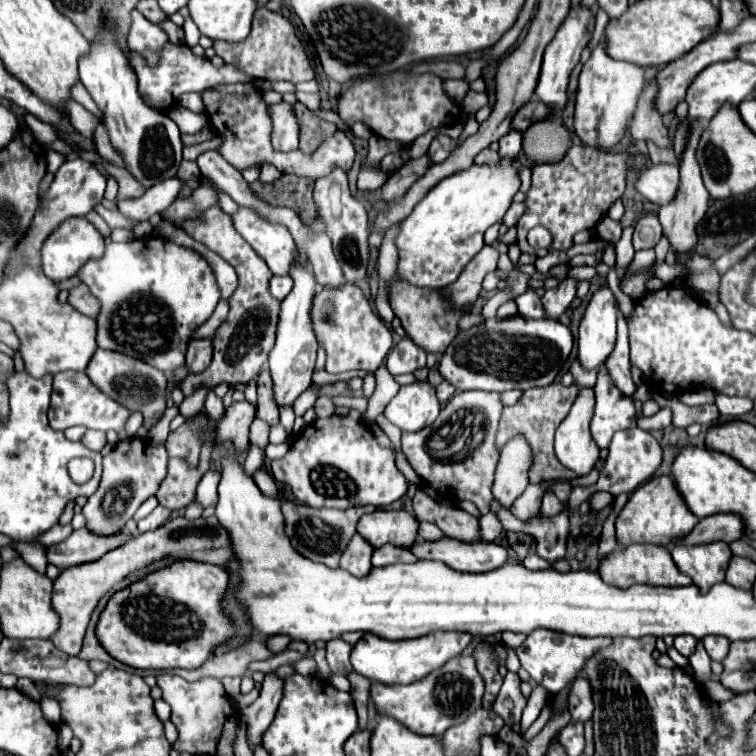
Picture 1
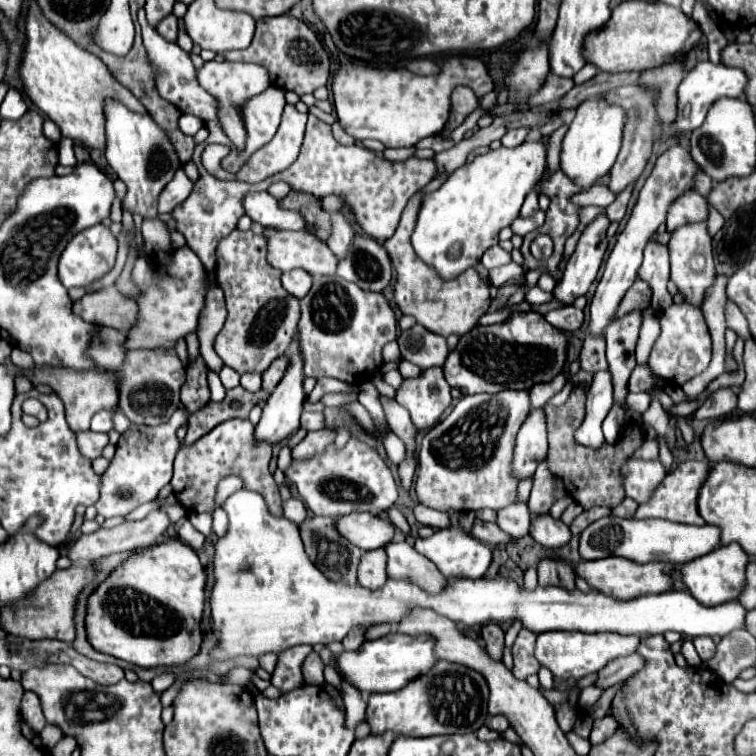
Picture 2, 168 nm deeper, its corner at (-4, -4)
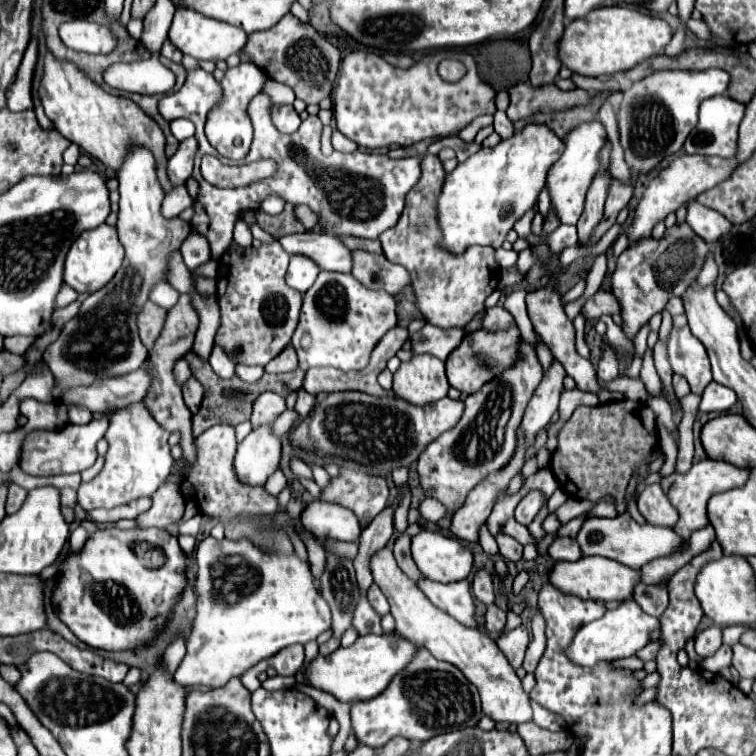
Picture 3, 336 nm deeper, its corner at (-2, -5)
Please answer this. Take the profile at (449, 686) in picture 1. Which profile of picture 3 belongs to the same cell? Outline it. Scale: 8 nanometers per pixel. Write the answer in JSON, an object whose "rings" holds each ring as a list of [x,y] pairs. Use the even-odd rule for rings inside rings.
{"rings":[[[420,647],[412,665],[408,665],[404,673],[398,673],[384,693],[368,701],[352,703],[350,715],[358,741],[368,747],[382,747],[398,735],[412,743],[422,743],[440,733],[474,727],[482,719],[482,705],[476,685],[472,685],[460,669],[434,659],[428,649]]]}

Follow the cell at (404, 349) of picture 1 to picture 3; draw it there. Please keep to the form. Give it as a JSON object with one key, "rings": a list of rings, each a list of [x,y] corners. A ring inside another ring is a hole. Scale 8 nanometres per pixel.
{"rings":[[[426,323],[420,331],[410,335],[412,351],[416,355],[434,355],[440,361],[446,361],[446,357],[460,345],[464,337],[464,329],[440,329],[436,325]]]}

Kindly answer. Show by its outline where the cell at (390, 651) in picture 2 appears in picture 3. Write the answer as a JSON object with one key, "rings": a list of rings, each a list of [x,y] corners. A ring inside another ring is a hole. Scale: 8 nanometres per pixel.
{"rings":[[[392,635],[358,637],[356,643],[352,643],[350,647],[338,647],[328,657],[318,655],[308,665],[306,681],[308,685],[314,685],[326,693],[332,693],[338,701],[344,701],[344,703],[374,699],[378,693],[382,693],[390,685],[394,675],[398,675],[402,669],[408,667],[416,651],[418,647],[402,637],[392,637]]]}

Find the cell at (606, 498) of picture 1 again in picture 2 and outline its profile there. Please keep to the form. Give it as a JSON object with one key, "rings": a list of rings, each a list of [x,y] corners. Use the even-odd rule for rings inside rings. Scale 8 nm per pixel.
{"rings":[[[574,388],[564,406],[560,406],[560,408],[554,408],[550,404],[544,406],[546,418],[548,418],[548,442],[550,442],[548,468],[554,476],[562,478],[566,492],[584,510],[590,510],[592,506],[614,508],[626,498],[626,494],[622,492],[622,472],[620,472],[622,460],[628,460],[632,456],[632,452],[642,446],[644,428],[640,428],[640,426],[626,428],[624,426],[622,436],[614,444],[604,442],[602,448],[596,448],[596,450],[586,448],[582,444],[574,444],[574,428],[578,428],[578,424],[582,424],[582,416],[586,414],[584,402],[586,402],[584,388]]]}

